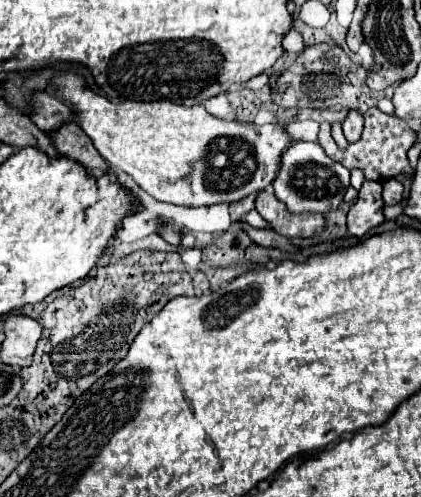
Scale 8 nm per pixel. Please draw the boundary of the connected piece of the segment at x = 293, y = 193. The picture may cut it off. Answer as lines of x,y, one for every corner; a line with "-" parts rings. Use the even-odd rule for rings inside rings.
293,141
281,157
279,173
273,181
273,191
285,203
289,213
327,213
339,207
349,187
349,171
341,163
331,161
319,143

